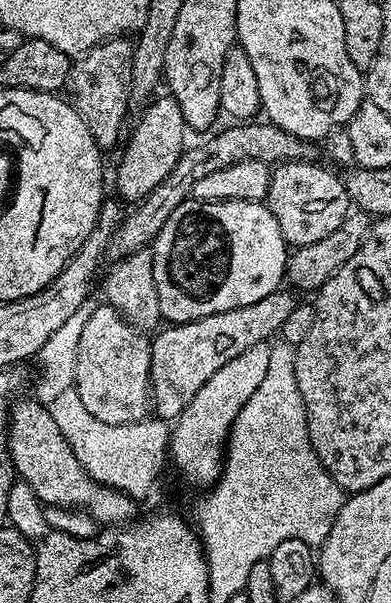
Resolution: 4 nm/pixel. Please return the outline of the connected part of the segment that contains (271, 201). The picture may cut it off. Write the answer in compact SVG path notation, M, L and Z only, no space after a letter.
M318 162L280 163L271 172L271 184L267 190L265 206L277 217L283 239L292 248L313 245L321 237L329 237L337 225L347 220L349 196L347 184L331 171L318 167Z

